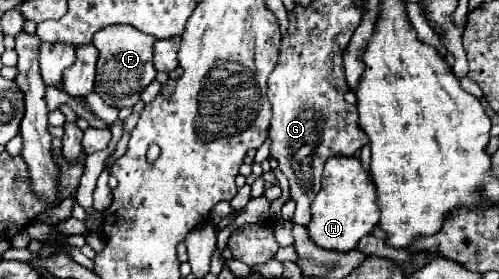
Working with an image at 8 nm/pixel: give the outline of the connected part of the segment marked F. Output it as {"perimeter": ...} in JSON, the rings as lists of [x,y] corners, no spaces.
{"perimeter":[[[110,25],[96,33],[94,45],[100,51],[98,67],[96,67],[96,87],[94,91],[102,97],[102,101],[110,107],[132,107],[138,103],[140,93],[154,81],[156,69],[152,65],[152,47],[154,37],[140,33],[134,27],[126,25]]]}

